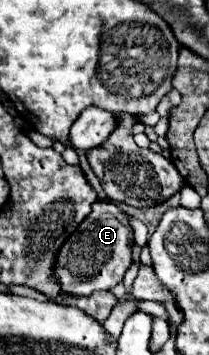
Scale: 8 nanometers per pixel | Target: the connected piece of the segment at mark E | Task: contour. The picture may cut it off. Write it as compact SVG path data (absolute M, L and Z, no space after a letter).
M97 200L91 208L91 214L77 226L77 230L67 238L67 242L57 252L53 274L59 282L61 292L69 292L69 294L61 294L57 302L77 306L83 312L91 314L95 320L105 322L117 298L111 292L97 292L97 290L113 290L123 280L123 274L133 264L131 258L133 242L135 242L133 228L129 224L127 214L115 202Z

